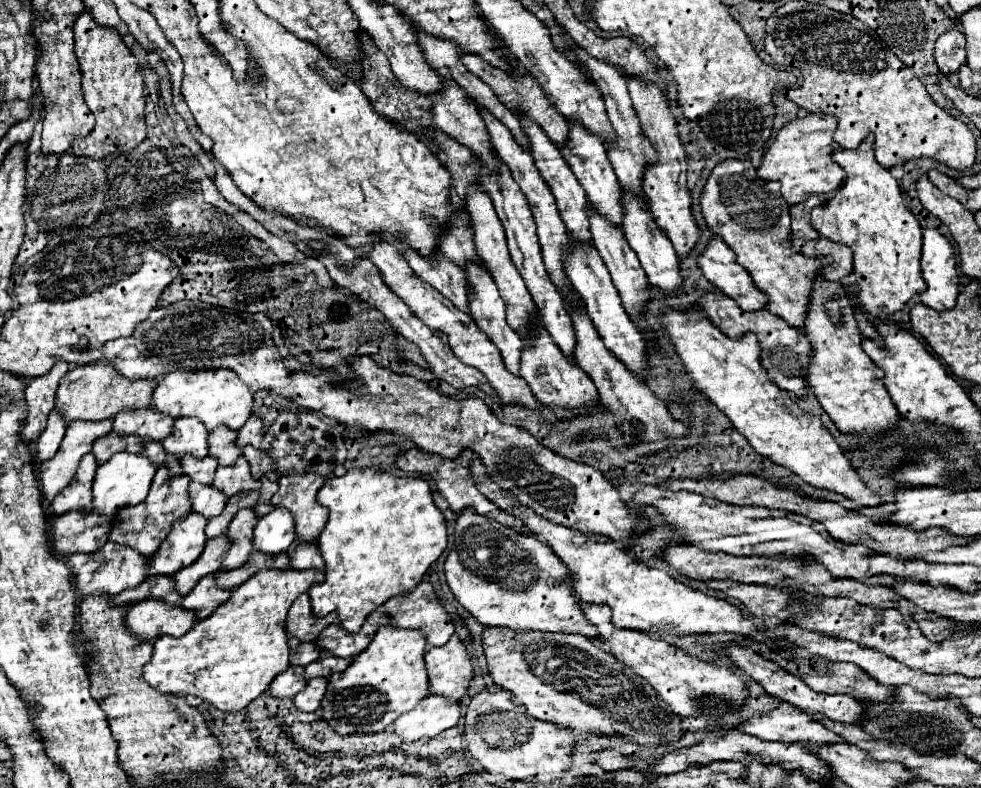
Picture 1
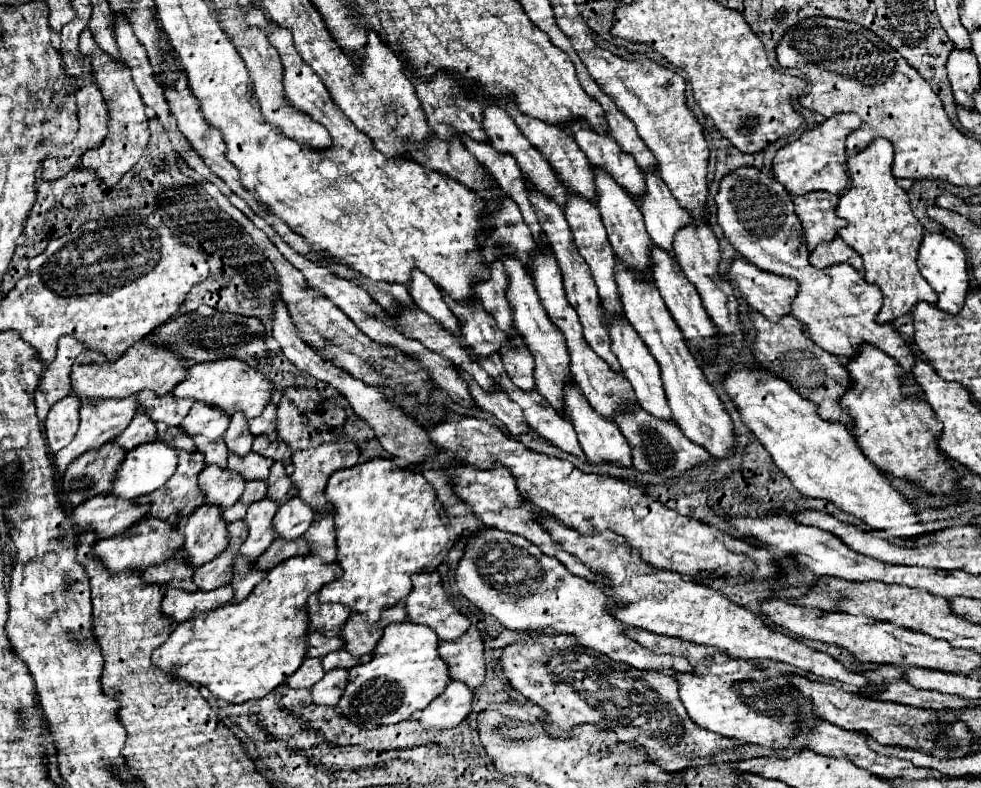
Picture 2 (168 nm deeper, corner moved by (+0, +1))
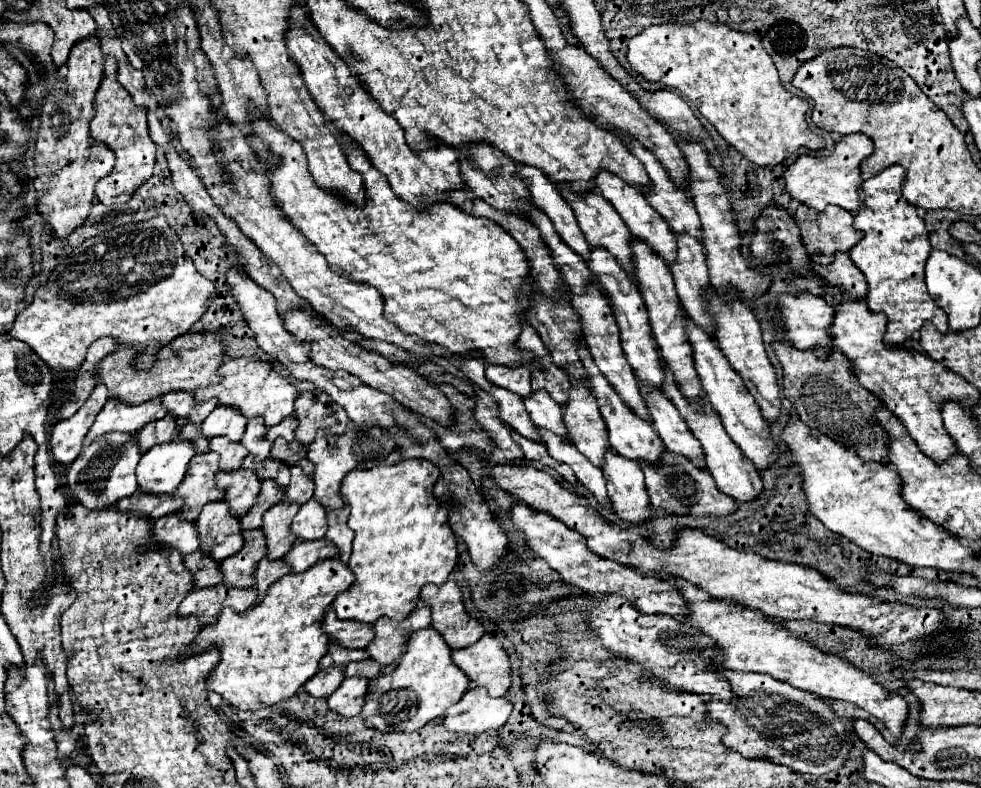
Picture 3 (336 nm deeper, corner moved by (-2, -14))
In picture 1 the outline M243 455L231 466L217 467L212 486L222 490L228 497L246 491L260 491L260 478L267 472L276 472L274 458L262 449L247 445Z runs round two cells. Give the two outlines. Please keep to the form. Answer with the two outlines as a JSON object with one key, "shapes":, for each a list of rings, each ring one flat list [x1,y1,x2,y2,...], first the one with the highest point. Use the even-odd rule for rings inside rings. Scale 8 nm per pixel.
{"shapes":[[[247,445,242,448,243,456,249,461,252,470,252,476,255,479,260,479,267,472,276,472,276,463,274,458,262,449,255,448,254,446]],[[242,455,231,466,217,467,212,486,222,490,228,497,246,491,260,491,262,482,252,476,249,461]]]}

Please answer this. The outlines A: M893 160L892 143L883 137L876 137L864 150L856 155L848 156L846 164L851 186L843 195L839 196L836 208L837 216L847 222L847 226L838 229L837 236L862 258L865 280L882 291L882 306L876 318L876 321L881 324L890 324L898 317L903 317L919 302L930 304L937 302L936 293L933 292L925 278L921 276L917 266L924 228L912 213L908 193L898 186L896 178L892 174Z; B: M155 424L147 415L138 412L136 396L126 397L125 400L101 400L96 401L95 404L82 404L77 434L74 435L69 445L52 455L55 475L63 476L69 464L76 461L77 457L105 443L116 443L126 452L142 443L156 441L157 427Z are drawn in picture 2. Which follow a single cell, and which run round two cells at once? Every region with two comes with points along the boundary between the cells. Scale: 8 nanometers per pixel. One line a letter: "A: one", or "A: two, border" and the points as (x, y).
A: one
B: two, border (138, 412), (125, 427), (112, 441)

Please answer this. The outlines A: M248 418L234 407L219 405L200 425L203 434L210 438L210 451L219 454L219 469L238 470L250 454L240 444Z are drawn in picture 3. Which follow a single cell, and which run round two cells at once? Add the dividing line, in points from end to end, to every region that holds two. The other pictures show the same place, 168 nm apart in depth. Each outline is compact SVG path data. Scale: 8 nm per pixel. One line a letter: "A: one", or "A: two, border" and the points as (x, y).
A: two, border (210, 438), (226, 436), (239, 442)

